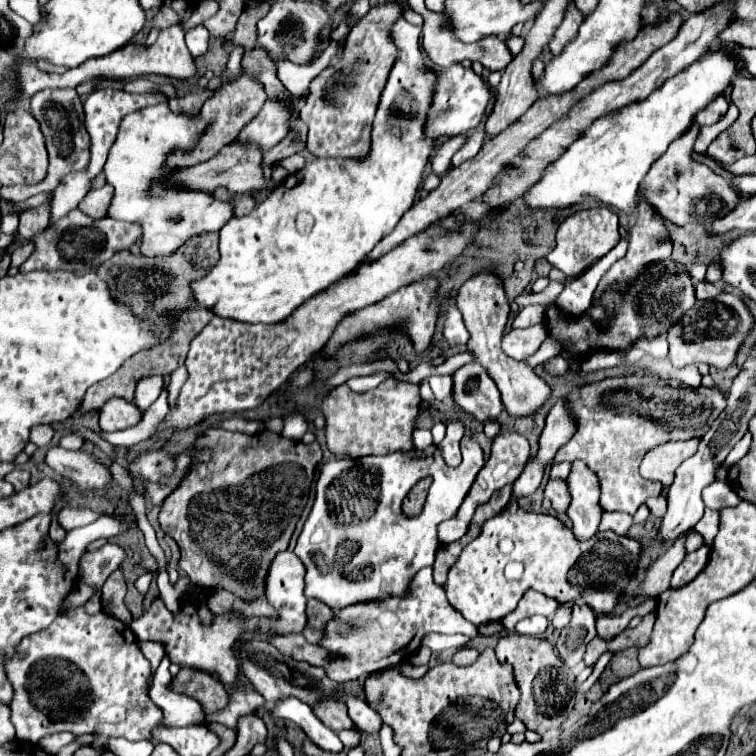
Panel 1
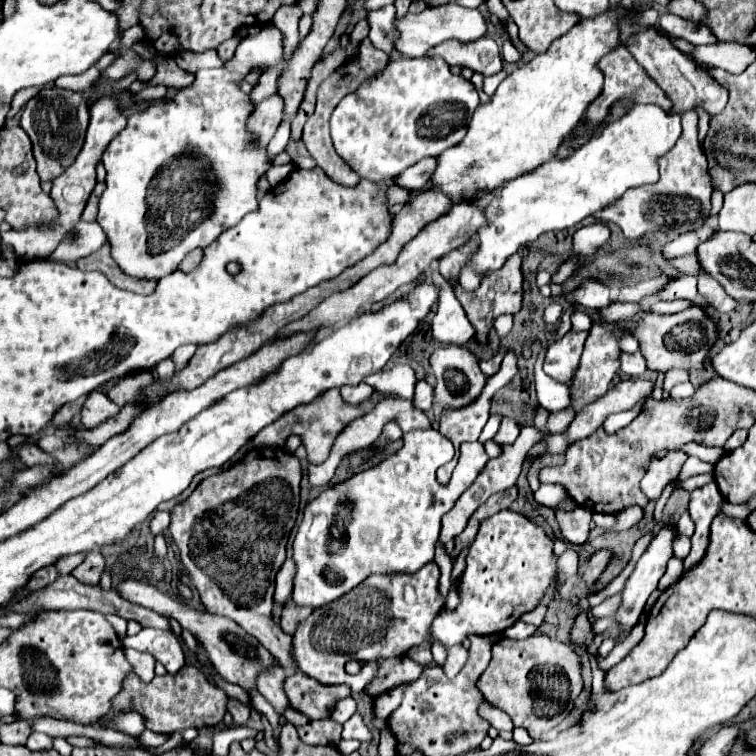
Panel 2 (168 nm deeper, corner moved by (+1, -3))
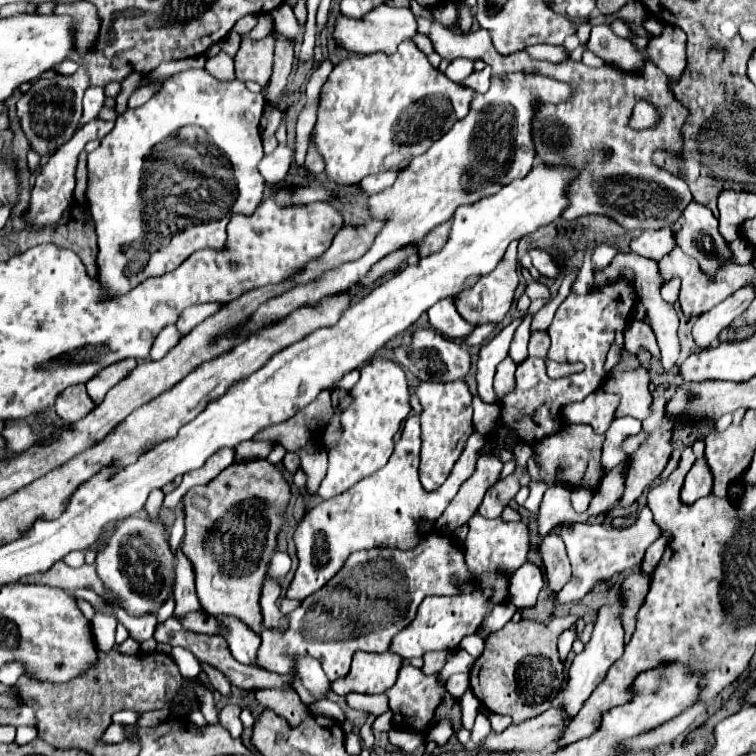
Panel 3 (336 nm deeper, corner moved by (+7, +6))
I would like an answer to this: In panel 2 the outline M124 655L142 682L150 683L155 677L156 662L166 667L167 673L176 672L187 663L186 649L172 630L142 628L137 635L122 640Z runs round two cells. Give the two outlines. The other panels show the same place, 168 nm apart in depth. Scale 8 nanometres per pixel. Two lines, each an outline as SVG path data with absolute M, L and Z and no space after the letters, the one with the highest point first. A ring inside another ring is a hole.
M142 628L137 635L122 640L122 646L150 653L170 674L176 674L187 663L184 644L179 642L172 630L167 632L163 629Z
M123 647L124 655L128 663L132 665L133 673L136 673L142 682L150 683L155 677L156 660L150 653L143 653L136 649Z

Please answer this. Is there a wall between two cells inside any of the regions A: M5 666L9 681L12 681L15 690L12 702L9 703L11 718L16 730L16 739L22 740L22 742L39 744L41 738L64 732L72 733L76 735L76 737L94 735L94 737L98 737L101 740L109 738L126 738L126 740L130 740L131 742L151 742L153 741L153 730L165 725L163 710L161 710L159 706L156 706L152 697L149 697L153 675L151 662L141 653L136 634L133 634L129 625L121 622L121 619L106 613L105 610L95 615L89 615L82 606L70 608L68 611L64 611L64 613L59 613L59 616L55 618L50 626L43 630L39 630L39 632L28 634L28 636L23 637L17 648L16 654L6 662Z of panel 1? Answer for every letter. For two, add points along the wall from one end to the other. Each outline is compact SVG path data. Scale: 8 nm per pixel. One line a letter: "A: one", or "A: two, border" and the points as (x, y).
A: one

